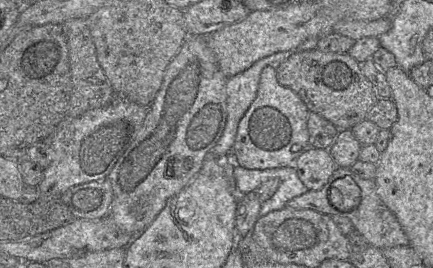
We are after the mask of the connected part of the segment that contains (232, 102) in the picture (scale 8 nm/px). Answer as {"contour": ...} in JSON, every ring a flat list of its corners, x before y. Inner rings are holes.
{"contour":[[311,37,298,47,278,52,255,62,245,71,228,78,226,84,227,122,223,134,211,153,226,159,232,157,232,149,241,119,257,96,262,70,271,66,277,68,296,53,316,49,319,38]]}

